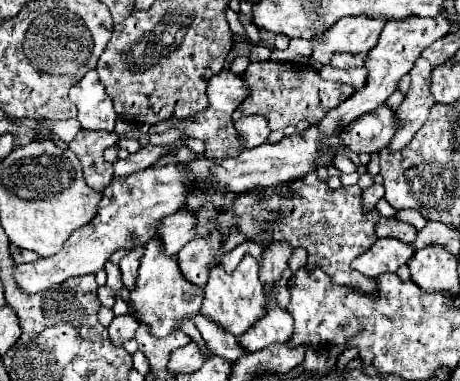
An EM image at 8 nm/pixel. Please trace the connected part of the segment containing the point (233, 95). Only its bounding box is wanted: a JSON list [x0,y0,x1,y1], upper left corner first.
[156,69,248,159]

